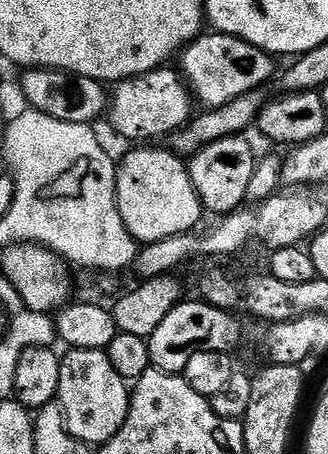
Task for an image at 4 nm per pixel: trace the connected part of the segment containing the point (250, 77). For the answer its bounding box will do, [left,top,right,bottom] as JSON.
[180,33,275,109]

